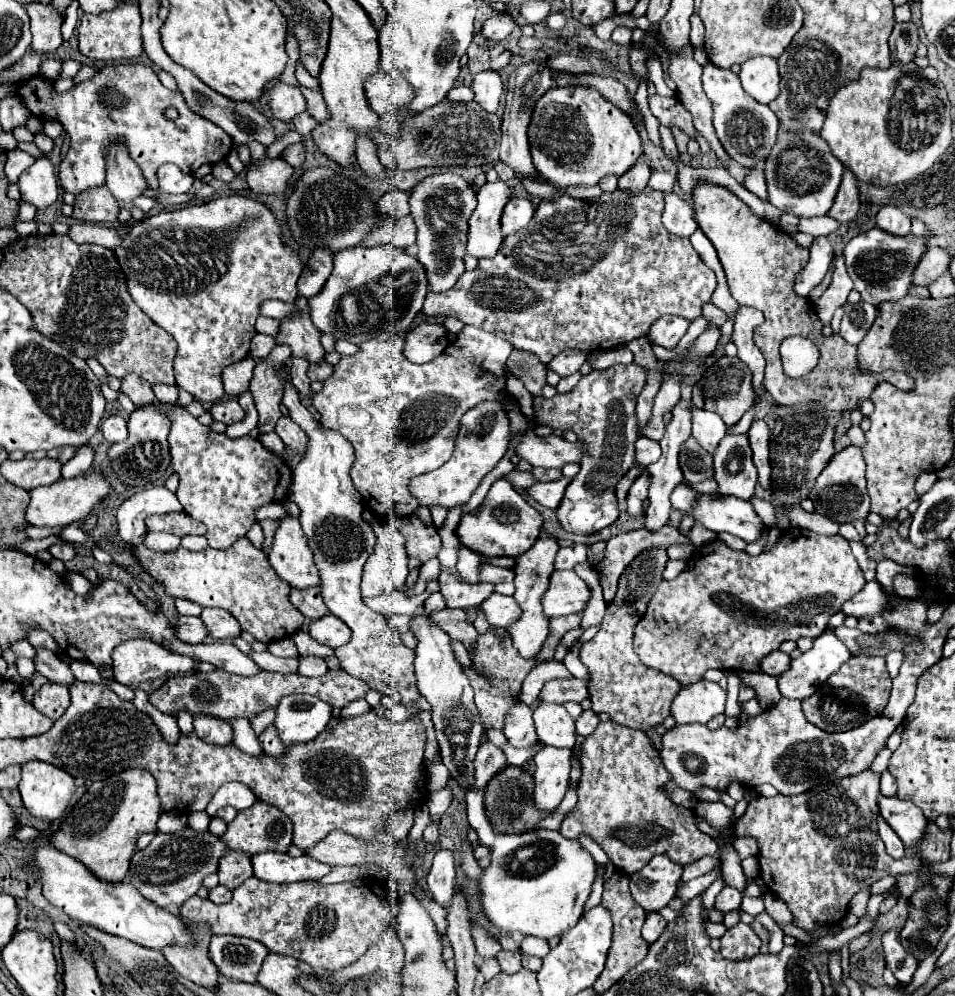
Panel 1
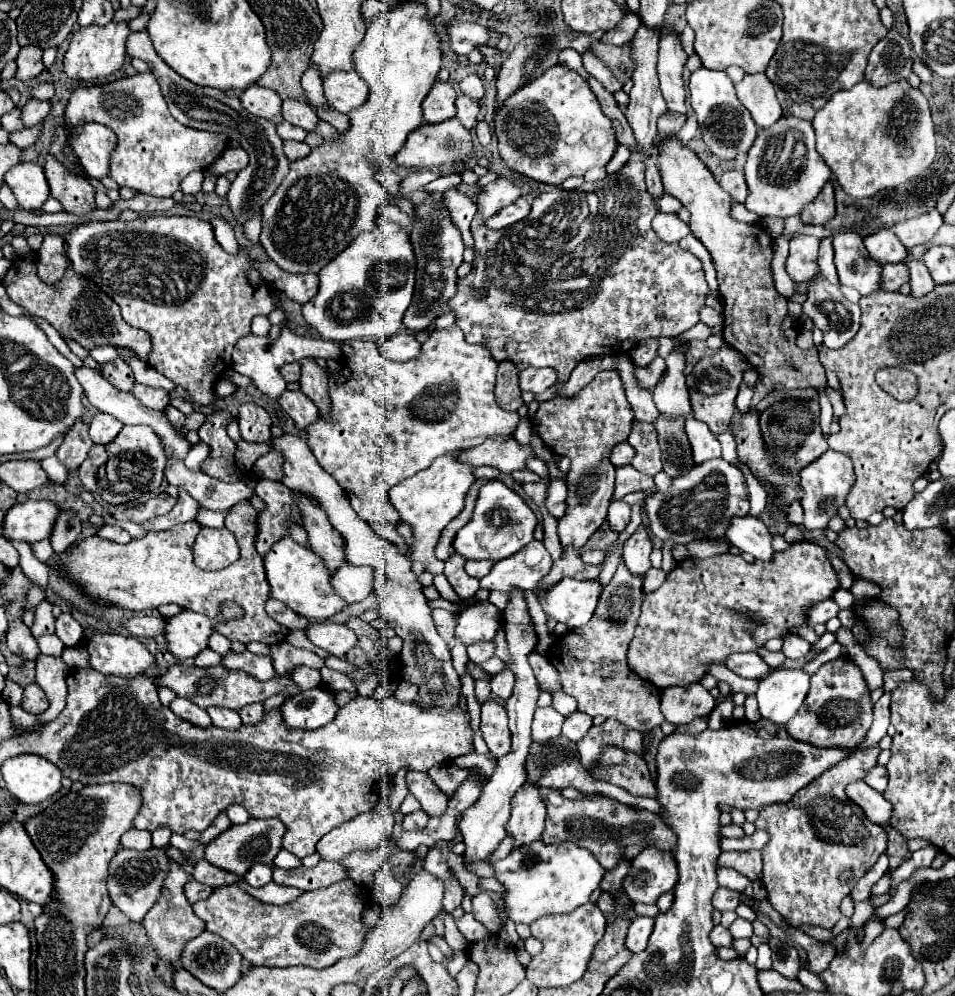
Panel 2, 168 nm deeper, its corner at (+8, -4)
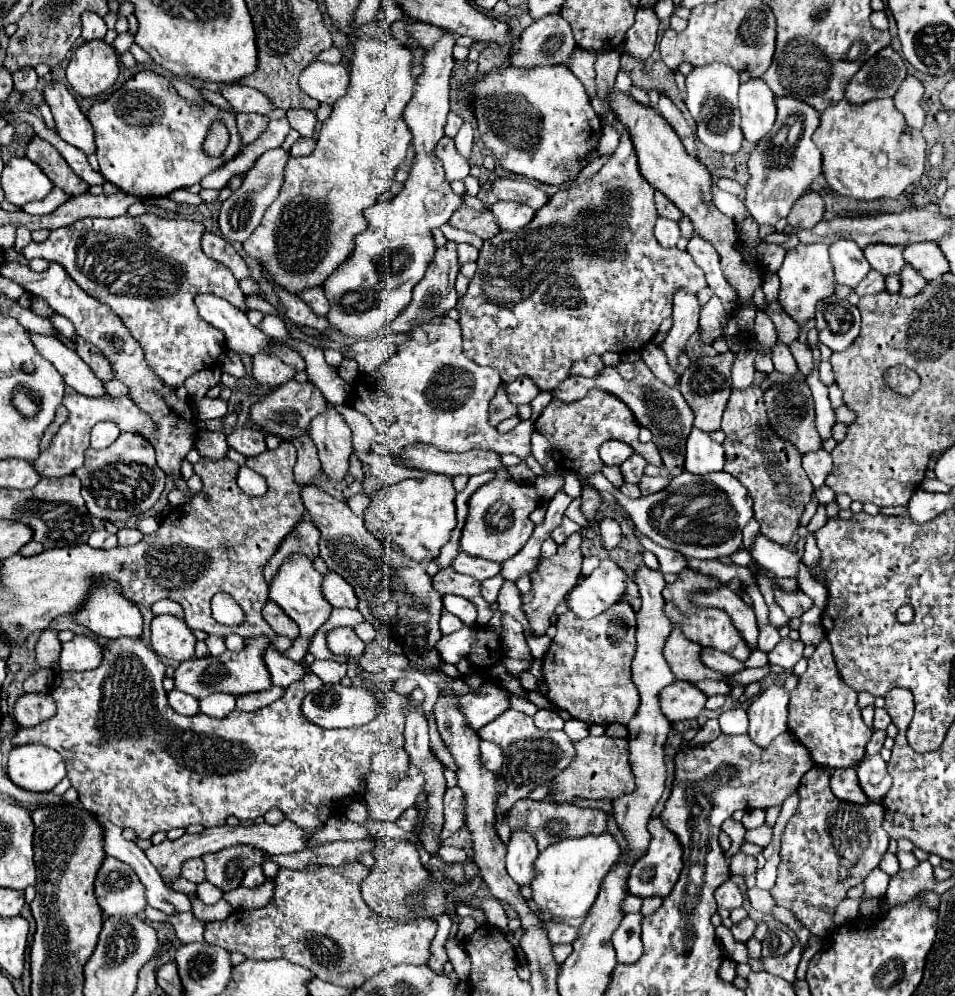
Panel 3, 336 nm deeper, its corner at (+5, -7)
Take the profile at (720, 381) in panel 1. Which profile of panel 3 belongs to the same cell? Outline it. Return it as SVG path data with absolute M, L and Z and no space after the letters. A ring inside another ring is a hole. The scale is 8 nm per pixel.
M728 350L724 354L716 354L716 356L700 356L680 376L678 388L680 388L682 396L686 398L688 406L692 408L692 412L696 416L694 426L700 428L702 432L720 430L722 414L724 414L724 408L726 408L728 398L732 394L732 364L734 364L734 358L736 358L736 352L732 352L732 350Z

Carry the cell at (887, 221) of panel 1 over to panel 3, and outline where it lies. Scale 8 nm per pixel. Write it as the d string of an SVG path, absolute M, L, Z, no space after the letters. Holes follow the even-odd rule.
M870 244L864 248L864 256L870 266L884 276L900 272L904 268L904 246L890 246L890 244Z

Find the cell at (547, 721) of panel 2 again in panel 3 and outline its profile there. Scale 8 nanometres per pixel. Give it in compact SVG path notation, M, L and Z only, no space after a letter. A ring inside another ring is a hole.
M540 708L534 714L534 724L540 730L562 730L564 728L564 720L554 710L548 710L548 708Z

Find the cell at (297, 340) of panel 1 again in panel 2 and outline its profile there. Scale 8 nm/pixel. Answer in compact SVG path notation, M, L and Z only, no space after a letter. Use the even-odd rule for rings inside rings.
M301 359L301 391L315 403L315 407L319 409L319 415L323 419L331 419L331 399L327 395L327 383L329 377L325 373L325 369L321 369L313 359Z

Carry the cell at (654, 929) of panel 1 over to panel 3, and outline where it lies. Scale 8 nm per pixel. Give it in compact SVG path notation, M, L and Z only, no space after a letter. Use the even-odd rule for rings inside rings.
M626 914L618 930L614 932L614 948L618 952L618 962L636 962L642 952L642 914Z

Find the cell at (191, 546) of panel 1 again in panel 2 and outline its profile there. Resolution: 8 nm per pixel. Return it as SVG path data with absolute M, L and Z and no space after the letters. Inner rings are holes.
M103 525L97 529L97 535L103 539L109 539L109 541L115 541L115 543L129 543L131 541L131 539L123 539L123 535L129 535L129 533L117 525Z

